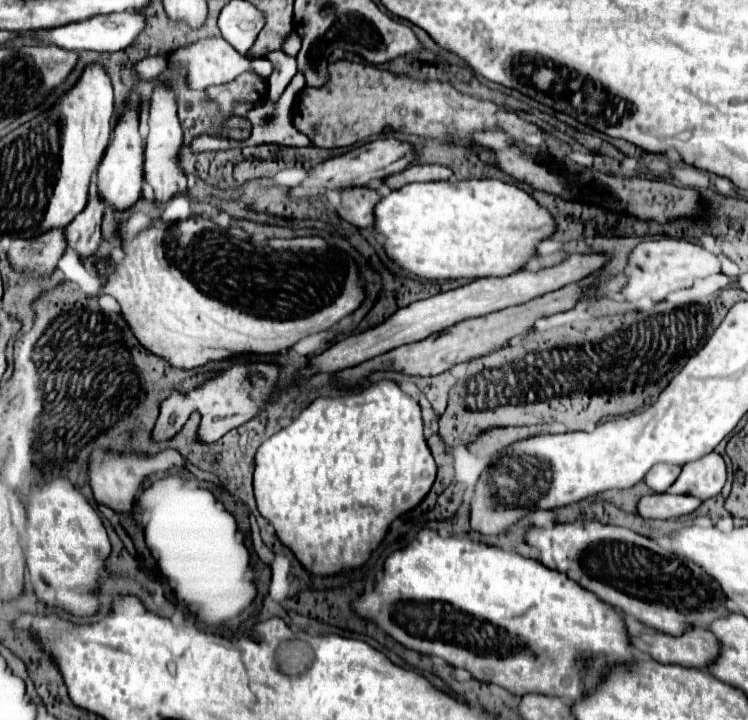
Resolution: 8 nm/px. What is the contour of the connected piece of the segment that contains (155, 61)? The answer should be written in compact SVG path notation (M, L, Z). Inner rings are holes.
M148 57L136 65L136 73L142 79L156 79L164 71L164 67L166 67L164 57Z

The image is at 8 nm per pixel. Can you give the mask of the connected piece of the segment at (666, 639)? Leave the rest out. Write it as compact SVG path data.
M690 627L684 635L638 635L632 637L632 645L650 655L654 661L662 665L680 665L680 667L694 667L706 669L708 663L716 661L720 653L720 643L716 643L716 635L702 627Z

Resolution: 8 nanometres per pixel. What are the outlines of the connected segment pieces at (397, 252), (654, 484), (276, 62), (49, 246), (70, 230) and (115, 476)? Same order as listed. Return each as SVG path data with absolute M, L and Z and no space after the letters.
M446 179L446 181L428 181L428 183L408 183L402 189L390 191L390 195L386 195L374 209L376 215L376 233L384 237L384 247L386 253L404 269L408 269L410 273L422 277L422 279L460 279L460 277L468 277L468 279L482 279L482 277L508 277L510 273L516 273L520 269L526 267L526 263L536 255L538 243L552 237L556 231L556 221L552 217L552 213L538 205L526 191L522 191L516 185L504 183L500 179L466 179L466 181L458 181L458 179Z
M658 463L646 473L646 485L652 487L656 493L664 493L680 475L682 467L680 465L668 465L668 463Z
M270 51L266 59L272 61L274 67L272 75L268 77L268 95L272 101L276 101L286 89L286 85L292 81L292 77L296 75L296 59L286 55L284 51Z
M46 231L36 239L14 239L8 259L18 271L36 271L48 275L56 269L56 261L66 249L64 231Z
M92 183L88 207L84 207L84 211L76 215L76 219L72 219L72 223L66 227L66 241L80 255L92 255L98 249L98 241L102 239L100 235L102 211L104 201L96 193L96 185Z
M166 449L154 457L136 457L136 455L116 455L116 453L104 453L104 451L94 451L92 453L92 463L90 463L90 485L94 491L94 497L100 505L110 507L116 513L132 513L134 507L134 497L142 489L142 483L146 477L156 475L156 473L166 473L172 467L186 467L184 457L174 451Z

